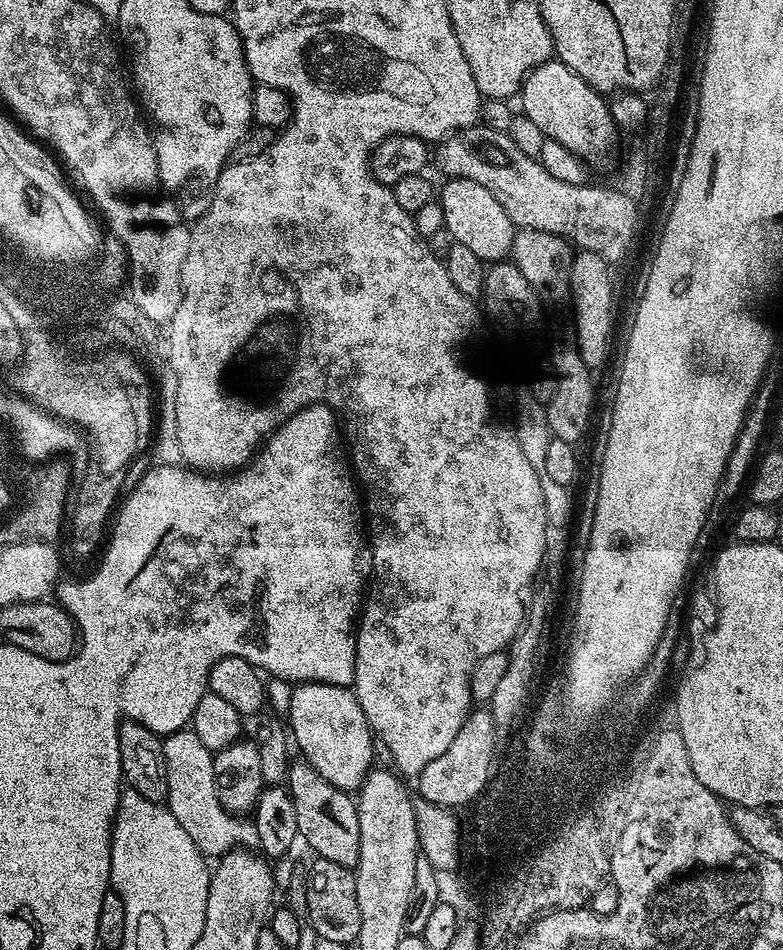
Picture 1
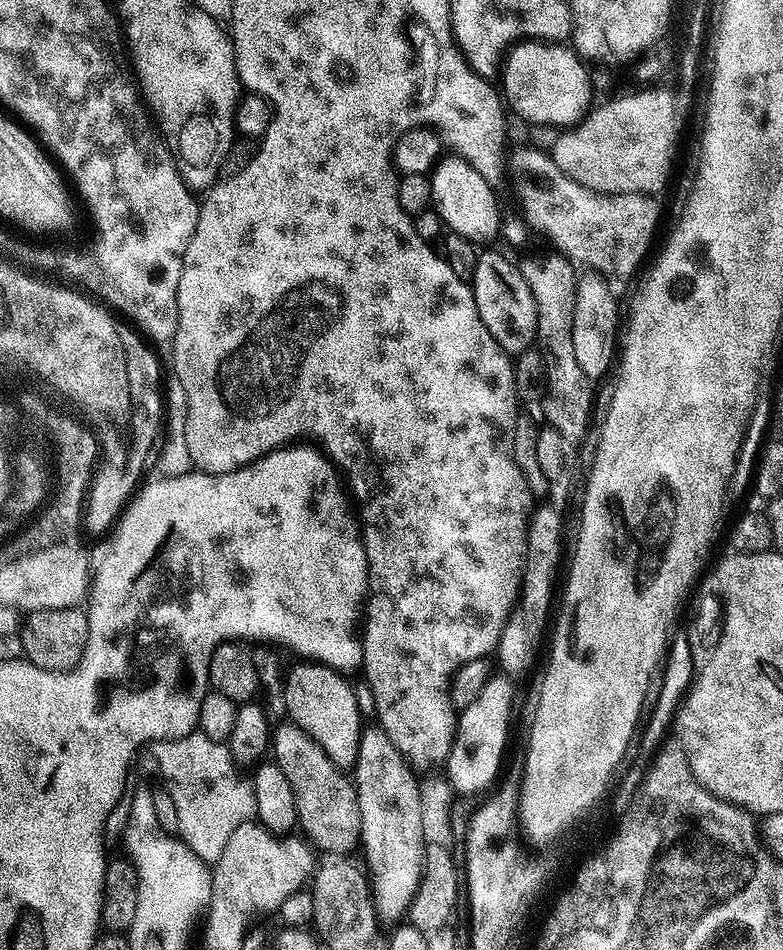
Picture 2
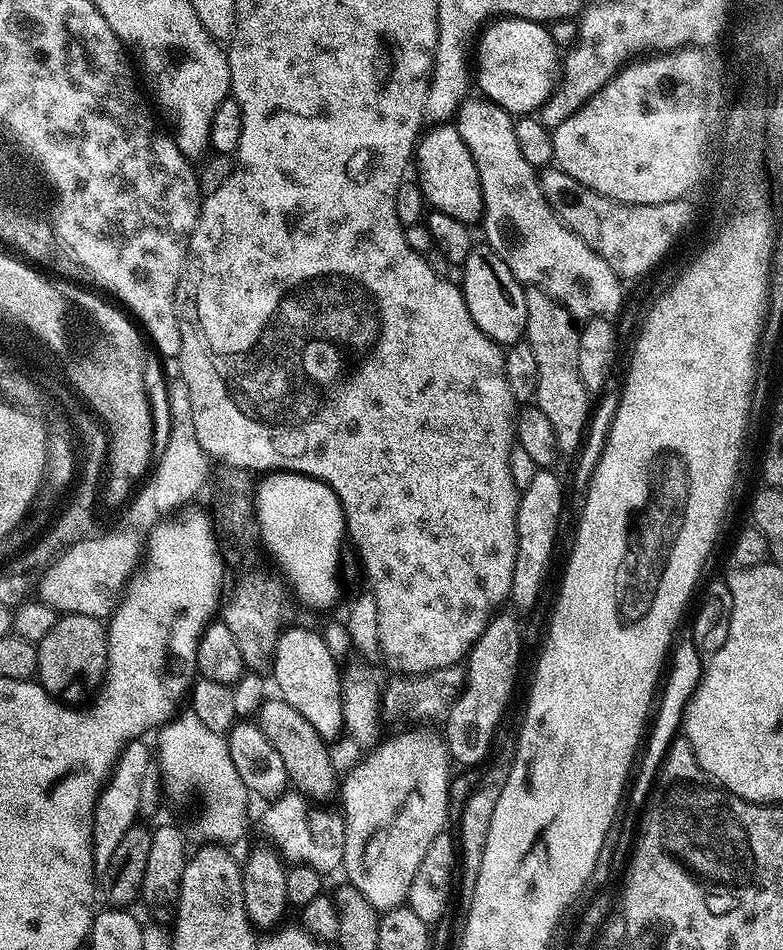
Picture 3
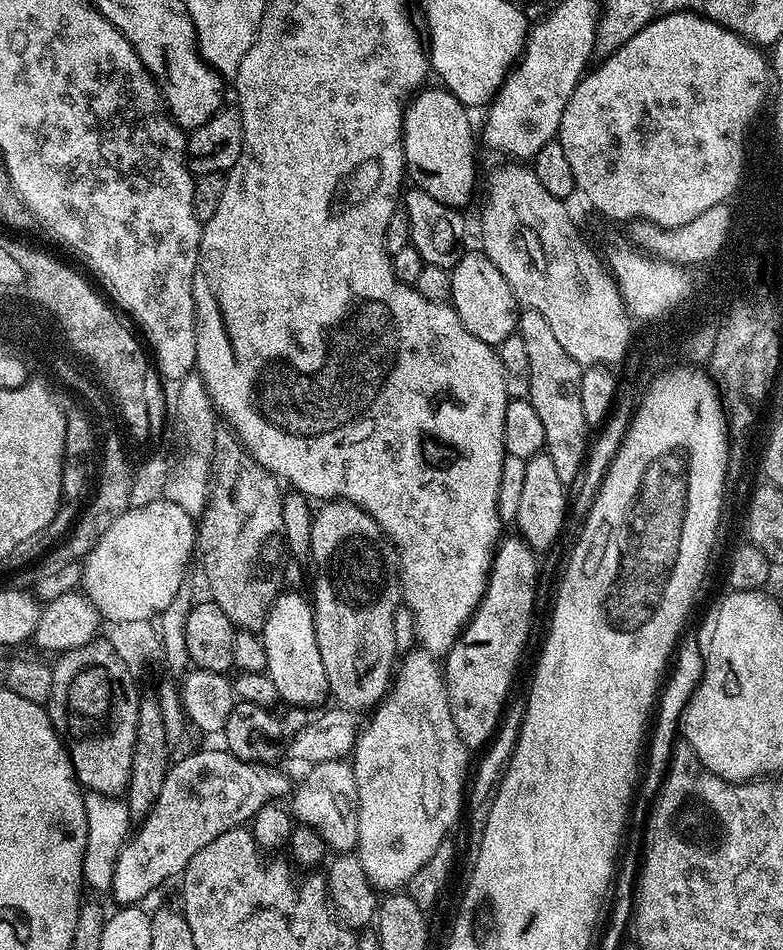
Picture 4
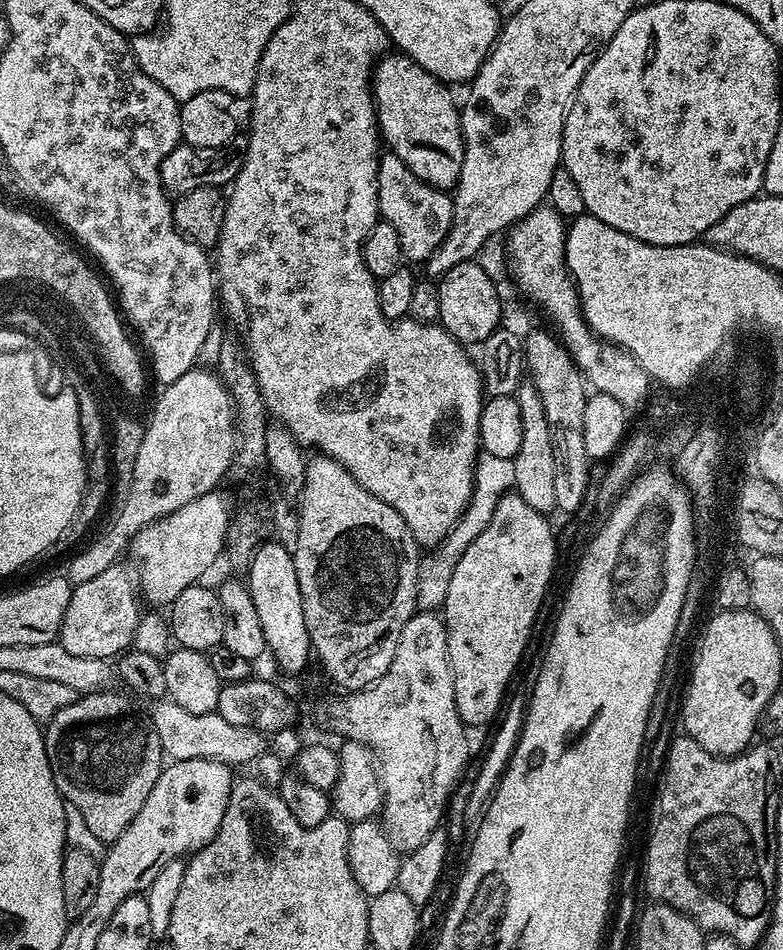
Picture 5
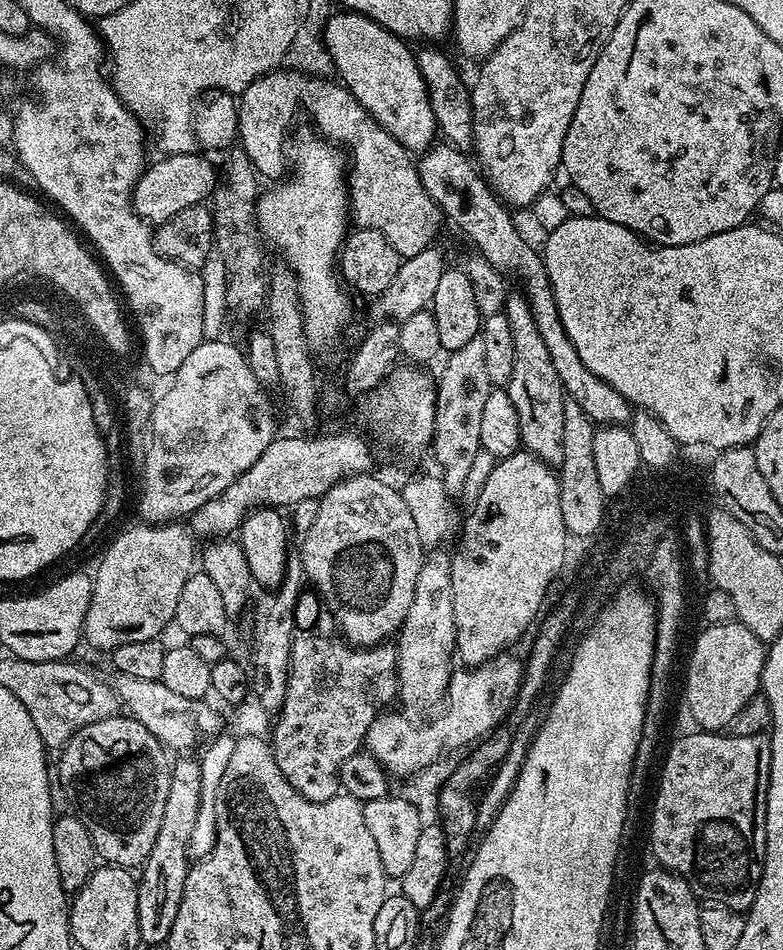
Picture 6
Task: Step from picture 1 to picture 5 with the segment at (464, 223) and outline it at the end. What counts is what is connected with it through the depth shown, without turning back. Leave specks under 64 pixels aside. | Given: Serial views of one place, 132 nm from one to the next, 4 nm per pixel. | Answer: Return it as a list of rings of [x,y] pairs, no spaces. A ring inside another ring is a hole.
[[[399,50],[381,56],[370,73],[370,95],[376,105],[376,123],[383,143],[422,182],[441,190],[455,189],[464,157],[460,108],[452,92],[444,81],[422,70],[418,62]]]

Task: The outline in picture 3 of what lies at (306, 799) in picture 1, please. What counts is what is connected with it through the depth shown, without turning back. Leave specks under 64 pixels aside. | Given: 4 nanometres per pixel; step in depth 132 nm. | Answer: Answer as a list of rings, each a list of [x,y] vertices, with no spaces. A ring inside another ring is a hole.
[[[279,698],[265,699],[254,720],[262,734],[278,750],[288,771],[288,779],[297,791],[313,799],[326,798],[335,793],[338,776],[336,780],[336,768],[332,765],[331,754],[328,753],[329,745],[318,734],[318,730],[314,730],[314,726],[310,726],[310,722],[306,722],[306,718],[302,718],[302,714],[298,714],[298,710],[290,706],[290,702]]]

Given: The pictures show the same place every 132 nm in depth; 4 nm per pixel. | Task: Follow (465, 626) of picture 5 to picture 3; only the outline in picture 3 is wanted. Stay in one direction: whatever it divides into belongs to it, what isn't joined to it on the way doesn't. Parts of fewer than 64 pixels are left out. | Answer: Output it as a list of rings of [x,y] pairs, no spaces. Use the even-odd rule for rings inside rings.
[[[501,611],[489,620],[486,630],[477,638],[466,657],[464,686],[446,717],[443,735],[448,741],[448,755],[457,765],[476,764],[488,756],[492,735],[504,716],[504,707],[512,696],[516,684],[516,671],[520,668],[521,621]]]

